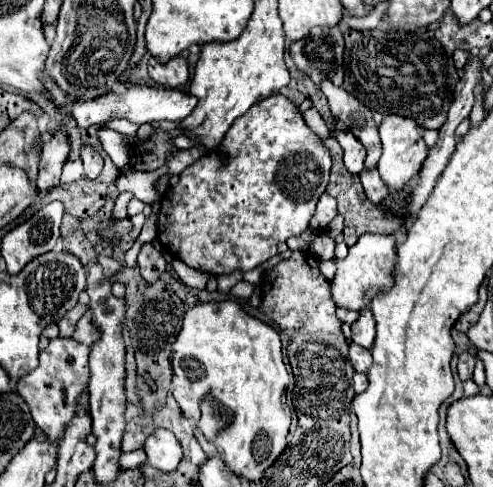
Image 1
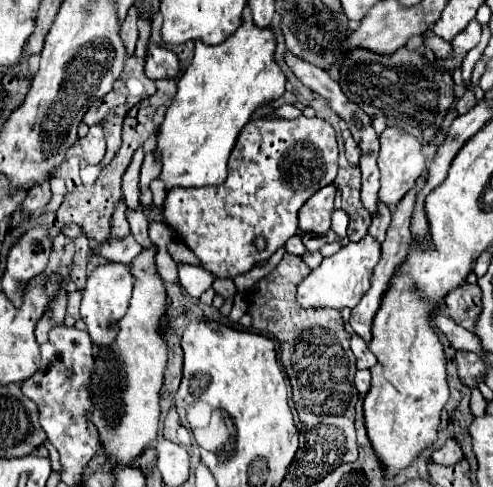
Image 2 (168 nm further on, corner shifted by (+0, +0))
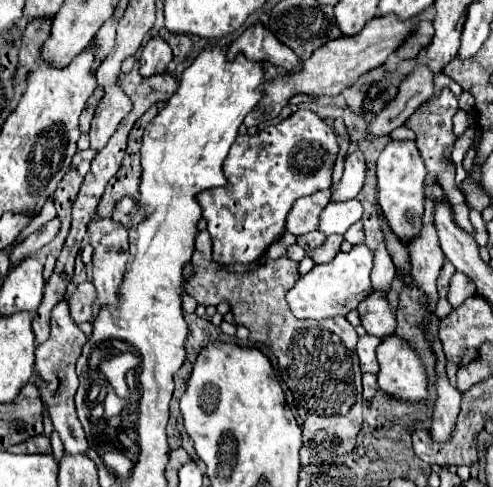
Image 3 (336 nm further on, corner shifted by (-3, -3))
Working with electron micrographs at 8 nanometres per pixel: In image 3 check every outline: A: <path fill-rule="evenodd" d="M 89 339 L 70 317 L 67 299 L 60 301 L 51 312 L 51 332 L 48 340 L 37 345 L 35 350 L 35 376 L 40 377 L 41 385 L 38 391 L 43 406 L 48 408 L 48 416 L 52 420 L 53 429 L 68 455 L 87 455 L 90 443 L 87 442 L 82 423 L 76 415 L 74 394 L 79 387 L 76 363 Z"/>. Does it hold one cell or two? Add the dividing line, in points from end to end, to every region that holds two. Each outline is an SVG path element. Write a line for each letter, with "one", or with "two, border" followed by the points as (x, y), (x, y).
A: one

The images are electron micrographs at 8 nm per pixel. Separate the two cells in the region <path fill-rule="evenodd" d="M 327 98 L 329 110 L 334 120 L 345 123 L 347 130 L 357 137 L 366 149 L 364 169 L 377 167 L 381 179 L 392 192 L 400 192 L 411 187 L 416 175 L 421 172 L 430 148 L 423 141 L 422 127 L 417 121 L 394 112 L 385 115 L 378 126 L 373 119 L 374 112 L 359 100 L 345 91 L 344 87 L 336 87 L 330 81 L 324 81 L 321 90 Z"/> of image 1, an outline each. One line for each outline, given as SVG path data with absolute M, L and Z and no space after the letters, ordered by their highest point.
M325 80L320 91L327 98L334 120L345 123L347 130L365 147L364 169L376 167L382 153L382 145L378 135L378 125L373 119L374 112L347 93L344 87L336 87L330 81Z
M394 112L385 115L378 126L378 135L381 140L382 153L376 166L380 177L392 192L400 192L411 187L416 175L421 172L430 148L423 141L422 127L417 121Z

